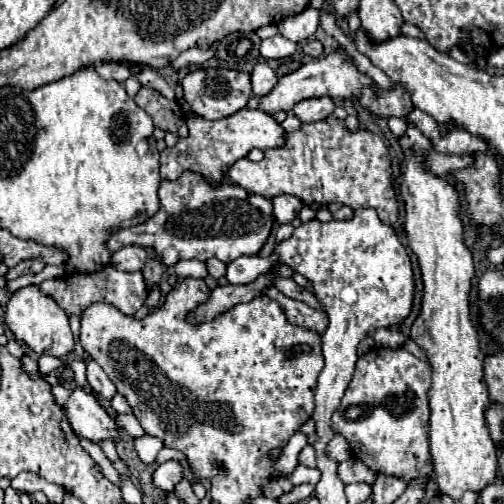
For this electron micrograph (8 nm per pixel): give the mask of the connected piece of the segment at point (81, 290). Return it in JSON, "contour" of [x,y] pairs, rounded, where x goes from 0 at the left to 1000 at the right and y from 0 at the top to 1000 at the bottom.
{"contour":[[[210,526],[206,534],[190,542],[147,542],[139,550],[119,550],[119,554],[95,554],[79,565],[79,577],[95,589],[103,589],[135,625],[155,625],[171,605],[187,597],[210,597],[234,609],[250,625],[266,625],[290,597],[294,589],[294,569],[286,562],[282,538],[266,542],[246,542],[230,538],[222,526]]]}

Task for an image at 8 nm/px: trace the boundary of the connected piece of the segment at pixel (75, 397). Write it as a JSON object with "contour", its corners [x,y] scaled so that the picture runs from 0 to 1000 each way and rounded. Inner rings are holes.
{"contour":[[[147,768],[131,804],[131,827],[143,851],[179,875],[198,871],[226,871],[230,867],[230,839],[214,827],[206,808],[190,796],[187,784],[167,776],[163,768]]]}

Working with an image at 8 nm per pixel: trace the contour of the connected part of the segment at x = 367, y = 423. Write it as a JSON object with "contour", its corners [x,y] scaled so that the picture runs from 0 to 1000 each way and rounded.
{"contour":[[[742,688],[734,700],[710,708],[702,748],[659,823],[659,847],[679,863],[698,891],[698,903],[714,911],[726,927],[746,938],[786,942],[806,958],[829,942],[857,946],[853,927],[853,887],[849,887],[849,772],[853,772],[853,724],[821,708],[802,688],[794,692],[758,692]]]}

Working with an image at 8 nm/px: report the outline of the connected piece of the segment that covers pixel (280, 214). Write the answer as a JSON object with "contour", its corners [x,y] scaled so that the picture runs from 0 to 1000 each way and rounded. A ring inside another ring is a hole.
{"contour":[[[552,387],[540,395],[540,403],[544,403],[544,433],[556,444],[575,442],[599,411],[599,399],[579,387]]]}

